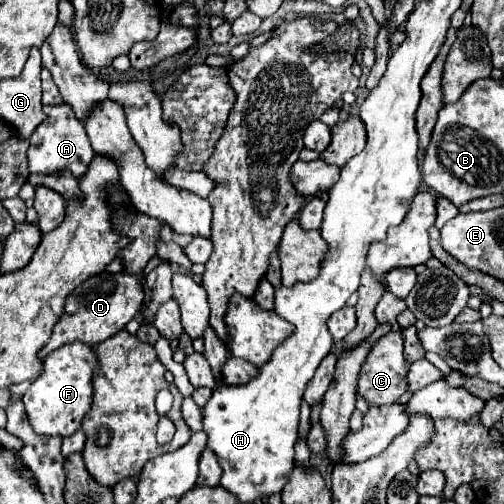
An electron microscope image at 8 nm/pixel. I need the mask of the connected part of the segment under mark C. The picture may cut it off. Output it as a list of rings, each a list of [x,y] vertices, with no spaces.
[[[387,332],[371,346],[371,350],[361,366],[357,394],[363,396],[369,406],[395,404],[401,398],[401,394],[407,392],[407,374],[409,374],[409,362],[403,356],[401,332]]]

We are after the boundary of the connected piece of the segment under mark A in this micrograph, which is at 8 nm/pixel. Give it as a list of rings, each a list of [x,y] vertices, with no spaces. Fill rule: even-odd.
[[[67,104],[43,106],[43,112],[47,114],[47,118],[39,124],[39,128],[35,128],[35,132],[29,138],[29,142],[31,142],[31,146],[27,150],[29,172],[37,172],[37,174],[51,172],[53,174],[59,170],[71,170],[75,176],[81,176],[83,170],[87,168],[87,164],[91,162],[91,158],[95,156],[95,152],[91,150],[91,144],[87,140],[87,134],[83,130],[83,124],[77,120],[75,112]]]

